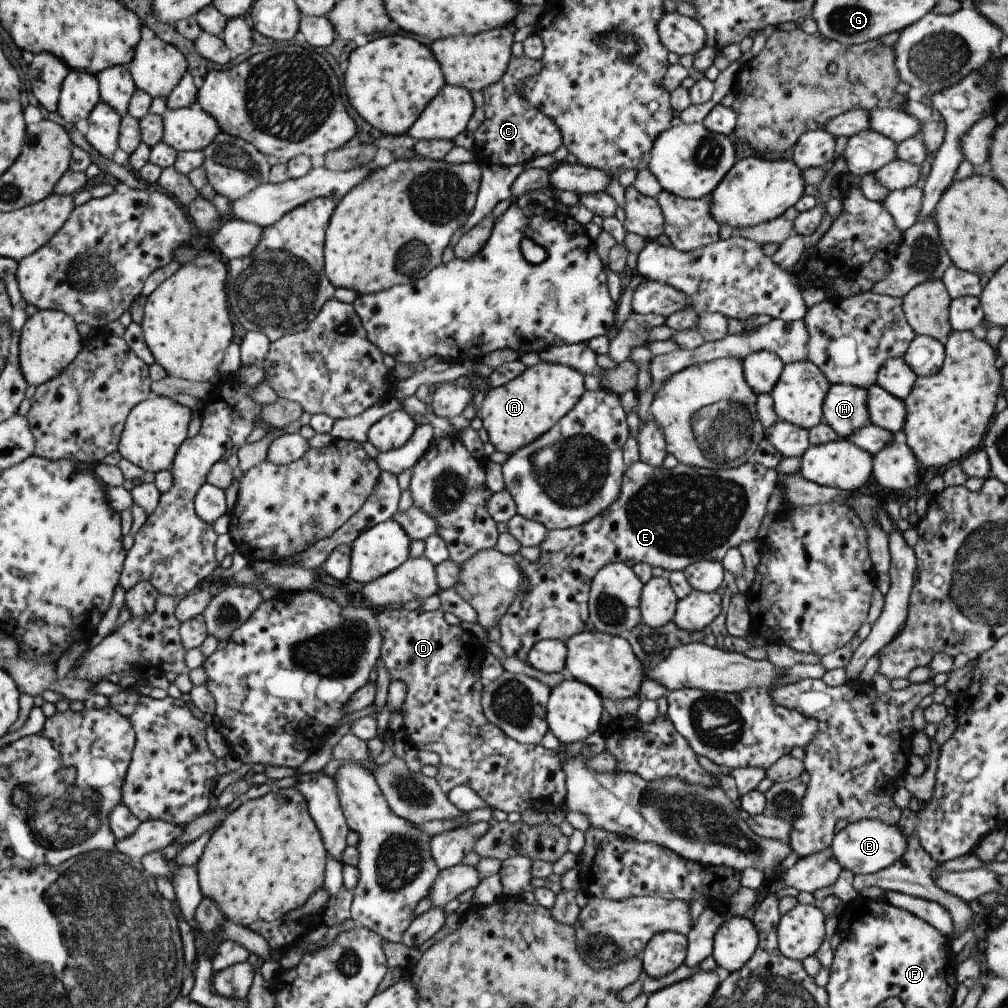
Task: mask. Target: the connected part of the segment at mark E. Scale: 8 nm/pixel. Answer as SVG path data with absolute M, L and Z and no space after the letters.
M666 454L662 462L662 466L653 468L647 466L643 462L637 460L635 464L631 464L629 468L625 469L623 472L623 478L617 494L617 498L605 508L605 511L599 512L599 515L591 518L591 520L585 522L584 524L569 527L567 529L551 529L546 532L545 540L539 544L539 558L534 562L528 562L527 560L521 560L521 563L518 564L519 570L521 570L521 576L523 576L523 582L521 582L521 588L517 590L513 602L509 604L507 612L504 616L499 618L499 647L508 658L517 658L521 661L526 661L525 656L531 650L531 646L535 642L544 639L556 639L560 642L565 643L567 638L571 638L573 634L578 634L583 630L583 624L588 620L588 608L587 608L587 598L590 588L591 580L593 576L597 574L601 568L604 568L607 564L610 563L622 563L625 564L628 568L632 568L635 564L645 563L649 567L659 567L666 571L683 571L685 566L693 564L695 562L705 560L705 561L721 561L722 555L729 550L729 548L738 547L741 542L754 540L756 537L757 530L761 525L761 520L766 514L766 504L773 492L773 488L777 485L777 473L774 469L763 468L761 464L753 464L752 462L741 461L741 465L733 468L715 468L715 470L703 470L703 474L699 474L699 468L689 467L681 463L677 463L677 460L673 455Z

